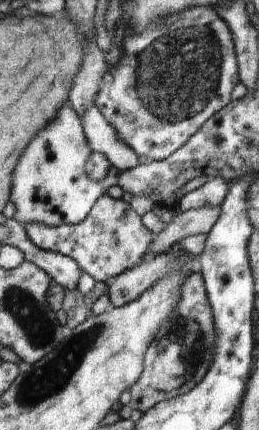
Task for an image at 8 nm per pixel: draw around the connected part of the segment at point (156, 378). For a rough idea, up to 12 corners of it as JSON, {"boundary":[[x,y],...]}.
{"boundary":[[189,273],[129,388],[143,414],[191,391],[214,356],[204,279]]}

